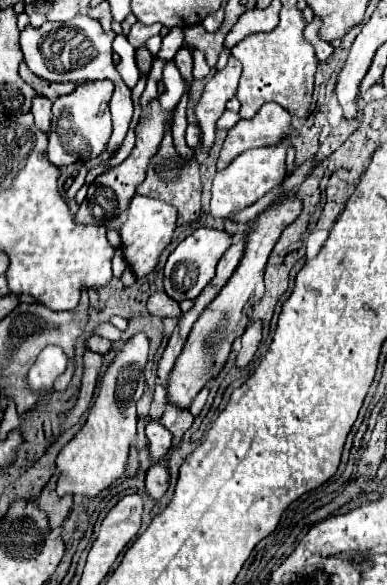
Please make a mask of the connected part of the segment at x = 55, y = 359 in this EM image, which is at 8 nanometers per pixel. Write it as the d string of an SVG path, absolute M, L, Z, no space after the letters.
M49 345L39 353L37 361L33 363L33 367L27 375L27 381L29 381L31 389L41 391L43 399L47 399L51 395L51 387L53 387L55 379L65 371L65 367L67 367L67 357L65 357L63 349Z

